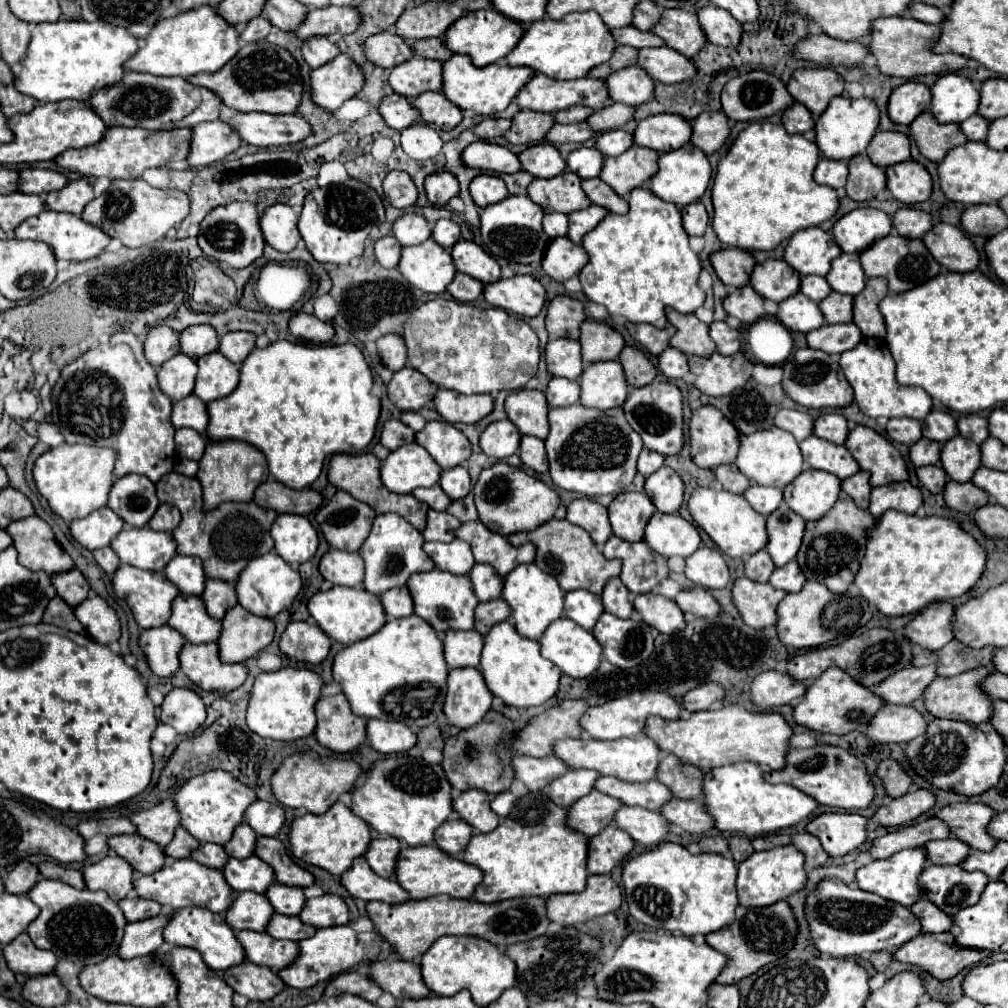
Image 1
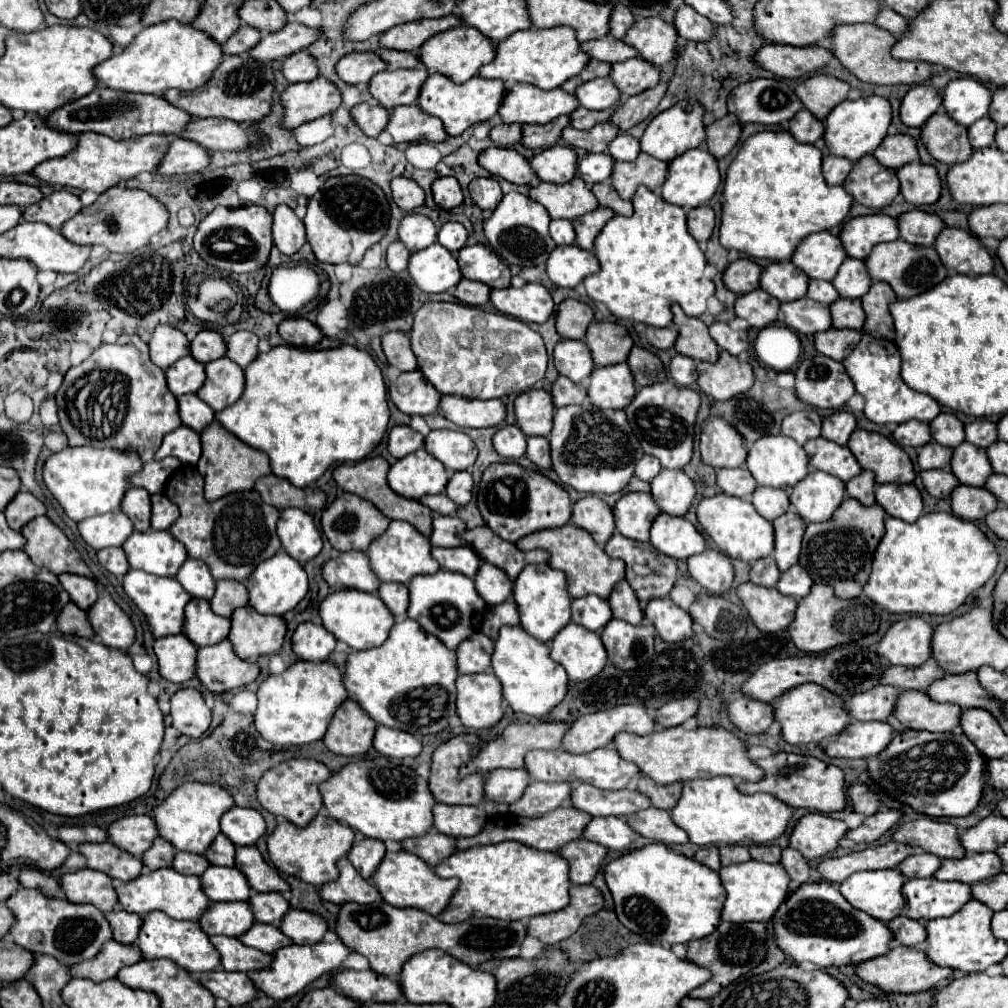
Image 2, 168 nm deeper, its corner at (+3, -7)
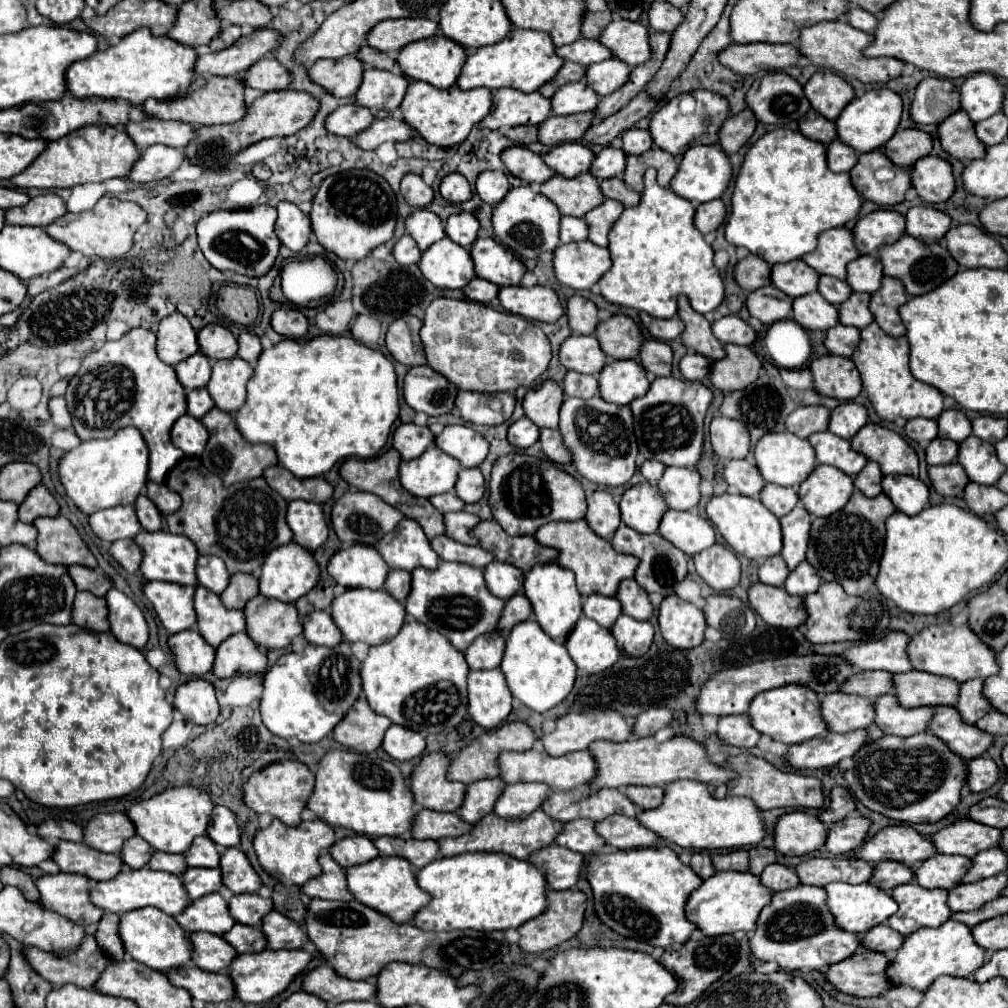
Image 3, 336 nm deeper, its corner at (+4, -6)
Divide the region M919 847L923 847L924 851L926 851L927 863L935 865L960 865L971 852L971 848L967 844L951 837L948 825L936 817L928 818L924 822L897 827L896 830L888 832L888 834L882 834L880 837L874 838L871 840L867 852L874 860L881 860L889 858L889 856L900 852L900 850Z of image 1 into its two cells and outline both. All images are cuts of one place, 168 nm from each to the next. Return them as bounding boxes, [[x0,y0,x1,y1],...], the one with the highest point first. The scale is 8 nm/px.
[[867,817,951,860],[923,837,971,865]]

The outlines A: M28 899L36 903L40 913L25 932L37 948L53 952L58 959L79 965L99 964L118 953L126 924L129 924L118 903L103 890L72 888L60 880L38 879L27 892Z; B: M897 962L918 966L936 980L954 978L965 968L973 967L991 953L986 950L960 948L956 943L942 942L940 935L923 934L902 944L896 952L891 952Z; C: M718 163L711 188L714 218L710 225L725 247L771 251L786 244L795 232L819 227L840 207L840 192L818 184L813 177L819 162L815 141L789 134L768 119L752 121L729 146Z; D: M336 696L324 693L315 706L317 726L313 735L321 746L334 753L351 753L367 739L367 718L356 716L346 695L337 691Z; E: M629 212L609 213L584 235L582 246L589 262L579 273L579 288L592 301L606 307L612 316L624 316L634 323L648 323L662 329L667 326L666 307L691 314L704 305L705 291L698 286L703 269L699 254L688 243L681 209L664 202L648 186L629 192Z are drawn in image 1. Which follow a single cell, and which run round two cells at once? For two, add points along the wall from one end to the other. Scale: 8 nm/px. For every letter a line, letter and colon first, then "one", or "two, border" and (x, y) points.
A: one
B: one
C: one
D: one
E: one

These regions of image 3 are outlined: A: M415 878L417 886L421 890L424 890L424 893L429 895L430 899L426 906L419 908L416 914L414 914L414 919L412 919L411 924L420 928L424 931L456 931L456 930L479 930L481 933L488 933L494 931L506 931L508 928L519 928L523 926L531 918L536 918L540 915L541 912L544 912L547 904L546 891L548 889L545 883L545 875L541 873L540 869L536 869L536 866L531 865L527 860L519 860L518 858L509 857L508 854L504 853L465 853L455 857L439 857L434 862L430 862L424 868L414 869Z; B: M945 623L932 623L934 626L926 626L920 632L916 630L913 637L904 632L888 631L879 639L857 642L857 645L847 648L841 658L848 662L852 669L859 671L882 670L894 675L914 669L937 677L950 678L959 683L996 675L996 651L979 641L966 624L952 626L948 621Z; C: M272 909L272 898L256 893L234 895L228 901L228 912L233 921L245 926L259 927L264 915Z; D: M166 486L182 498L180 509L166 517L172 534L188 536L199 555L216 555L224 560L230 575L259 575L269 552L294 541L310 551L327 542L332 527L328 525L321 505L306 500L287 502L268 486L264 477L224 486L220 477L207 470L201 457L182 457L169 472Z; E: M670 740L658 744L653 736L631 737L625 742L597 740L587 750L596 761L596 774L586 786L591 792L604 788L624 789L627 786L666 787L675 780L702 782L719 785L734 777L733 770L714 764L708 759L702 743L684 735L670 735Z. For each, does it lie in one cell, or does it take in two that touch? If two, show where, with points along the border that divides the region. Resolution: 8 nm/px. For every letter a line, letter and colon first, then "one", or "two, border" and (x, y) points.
A: one
B: two, border (911, 637), (904, 648), (904, 652), (913, 668)
C: one
D: two, border (289, 503), (285, 520), (292, 532), (293, 540)
E: one

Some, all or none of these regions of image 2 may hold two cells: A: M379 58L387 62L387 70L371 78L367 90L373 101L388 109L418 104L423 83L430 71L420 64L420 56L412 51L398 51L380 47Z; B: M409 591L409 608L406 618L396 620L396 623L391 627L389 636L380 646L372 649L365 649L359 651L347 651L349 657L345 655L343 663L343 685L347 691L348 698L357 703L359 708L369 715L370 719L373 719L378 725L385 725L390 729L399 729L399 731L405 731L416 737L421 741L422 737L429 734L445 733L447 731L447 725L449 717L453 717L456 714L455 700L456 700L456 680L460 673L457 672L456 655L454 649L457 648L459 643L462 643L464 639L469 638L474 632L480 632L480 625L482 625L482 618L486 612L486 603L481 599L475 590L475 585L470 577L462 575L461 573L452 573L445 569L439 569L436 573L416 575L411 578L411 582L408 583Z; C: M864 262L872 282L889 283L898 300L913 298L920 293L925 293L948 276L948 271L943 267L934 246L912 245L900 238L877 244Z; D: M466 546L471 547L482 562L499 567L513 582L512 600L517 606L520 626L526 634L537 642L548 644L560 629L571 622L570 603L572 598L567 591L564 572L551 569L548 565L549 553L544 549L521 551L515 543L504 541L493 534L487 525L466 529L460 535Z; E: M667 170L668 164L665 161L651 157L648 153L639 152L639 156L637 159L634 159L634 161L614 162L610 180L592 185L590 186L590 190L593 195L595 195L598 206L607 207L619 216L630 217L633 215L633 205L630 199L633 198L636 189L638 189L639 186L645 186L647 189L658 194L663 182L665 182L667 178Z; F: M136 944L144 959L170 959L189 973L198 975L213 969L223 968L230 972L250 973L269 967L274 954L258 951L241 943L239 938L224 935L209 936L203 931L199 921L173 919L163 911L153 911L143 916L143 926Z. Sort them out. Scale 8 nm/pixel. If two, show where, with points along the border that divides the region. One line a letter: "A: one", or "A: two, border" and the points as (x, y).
A: two, border (420, 65), (412, 68), (387, 68)
B: two, border (406, 618), (412, 618), (424, 630), (436, 636), (448, 648), (453, 650)
C: one
D: two, border (547, 564), (530, 563), (526, 565), (513, 582)
E: two, border (610, 180), (609, 182), (616, 192), (624, 200), (629, 200)
F: two, border (210, 936), (210, 941), (220, 955), (220, 967)

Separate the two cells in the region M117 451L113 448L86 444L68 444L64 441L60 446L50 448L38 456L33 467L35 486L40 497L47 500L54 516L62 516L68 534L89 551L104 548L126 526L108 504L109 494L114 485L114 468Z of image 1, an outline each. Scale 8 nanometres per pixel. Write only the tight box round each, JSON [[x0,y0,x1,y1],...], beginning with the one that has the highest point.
[[33,444,117,523],[67,505,125,551]]

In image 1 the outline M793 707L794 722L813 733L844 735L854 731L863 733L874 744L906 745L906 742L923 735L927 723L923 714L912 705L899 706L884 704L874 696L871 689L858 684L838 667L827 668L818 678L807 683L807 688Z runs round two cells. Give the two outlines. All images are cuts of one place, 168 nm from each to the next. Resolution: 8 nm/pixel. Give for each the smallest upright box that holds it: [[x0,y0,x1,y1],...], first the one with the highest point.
[[793,667,885,735],[863,704,927,745]]

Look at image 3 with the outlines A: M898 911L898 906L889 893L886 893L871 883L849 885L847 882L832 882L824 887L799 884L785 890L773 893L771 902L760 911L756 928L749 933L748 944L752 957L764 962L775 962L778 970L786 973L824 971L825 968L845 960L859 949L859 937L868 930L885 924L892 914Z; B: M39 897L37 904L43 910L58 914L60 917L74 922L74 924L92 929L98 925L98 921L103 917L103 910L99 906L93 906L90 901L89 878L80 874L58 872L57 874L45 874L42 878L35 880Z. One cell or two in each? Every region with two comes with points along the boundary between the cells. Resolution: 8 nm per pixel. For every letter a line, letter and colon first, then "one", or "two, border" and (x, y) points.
A: two, border (823, 887), (824, 904), (832, 917), (833, 923), (845, 932), (859, 936)
B: one

